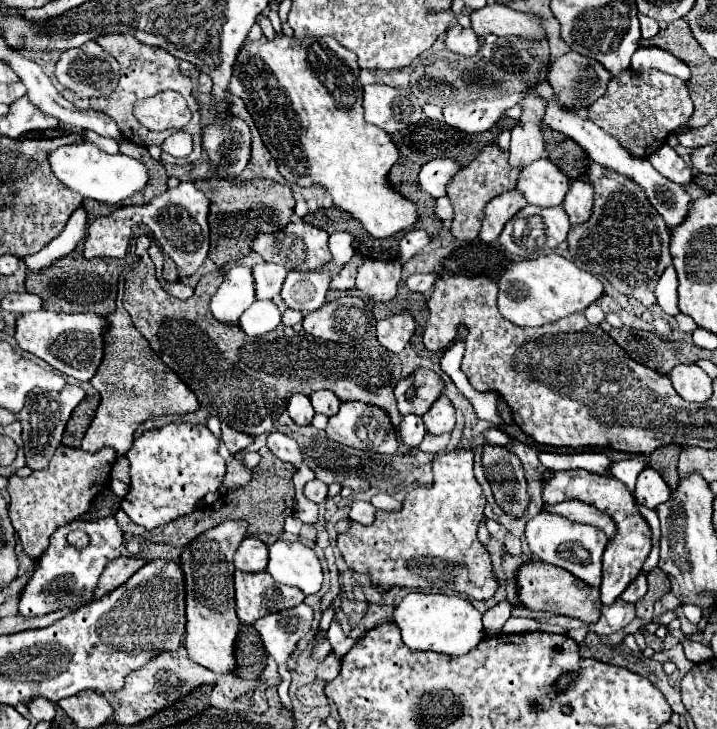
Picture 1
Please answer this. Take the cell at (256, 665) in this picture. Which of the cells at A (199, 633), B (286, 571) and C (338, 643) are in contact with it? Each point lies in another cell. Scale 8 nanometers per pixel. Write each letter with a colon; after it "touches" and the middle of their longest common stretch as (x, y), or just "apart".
A: touches (234, 649)
B: apart
C: apart

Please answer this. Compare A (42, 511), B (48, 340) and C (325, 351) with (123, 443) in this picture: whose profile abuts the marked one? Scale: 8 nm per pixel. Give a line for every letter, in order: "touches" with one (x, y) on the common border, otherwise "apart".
A: touches (100, 449)
B: touches (104, 347)
C: touches (151, 346)

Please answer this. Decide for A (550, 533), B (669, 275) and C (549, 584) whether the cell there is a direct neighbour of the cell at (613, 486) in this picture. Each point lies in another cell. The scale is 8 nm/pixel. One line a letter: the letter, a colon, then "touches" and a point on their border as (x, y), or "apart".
A: touches (601, 564)
B: apart
C: touches (599, 596)

